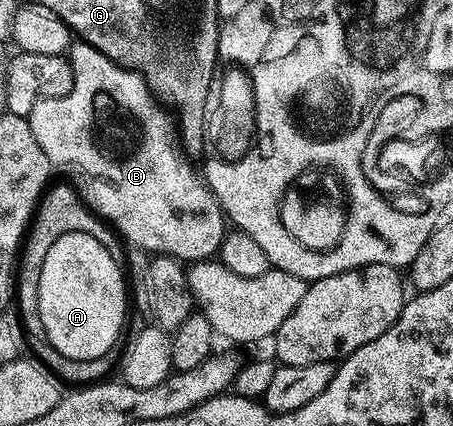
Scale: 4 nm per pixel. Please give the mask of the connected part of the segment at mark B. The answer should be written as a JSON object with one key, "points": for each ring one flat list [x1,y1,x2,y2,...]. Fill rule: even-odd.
{"points":[[70,42,67,58,73,65,73,88,63,97,38,99,27,116,31,133,35,133,35,141,39,141,39,149,43,149,43,153,47,153,50,164,54,168,66,167,67,170,74,171,77,175,86,175,93,182,87,184,83,189,80,188,79,194,85,206,100,216,102,220,112,224,126,244,141,247,148,253,156,253,158,256,172,256,178,261,208,260,210,257,216,256,220,252,221,240,224,239,227,230,226,216,216,199,213,198,213,192,203,182,202,176,198,172,197,175,193,172,194,164,184,154,179,153,175,146,174,128,173,131,169,128,169,119,165,116,167,114,166,108,153,96,152,91,145,83,145,76,139,74,138,71,128,71,115,61,103,57,103,53,99,53,99,49,95,49,90,43]]}

